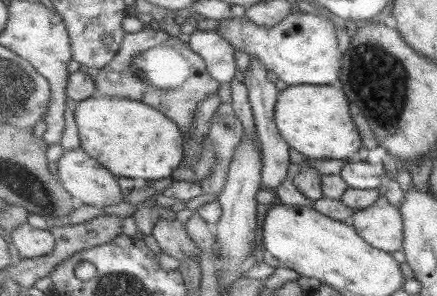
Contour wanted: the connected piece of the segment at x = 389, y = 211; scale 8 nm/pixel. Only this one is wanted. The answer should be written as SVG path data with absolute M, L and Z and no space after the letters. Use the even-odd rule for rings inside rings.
M381 196L372 207L357 210L351 224L372 247L388 253L404 250L404 217L386 196Z

